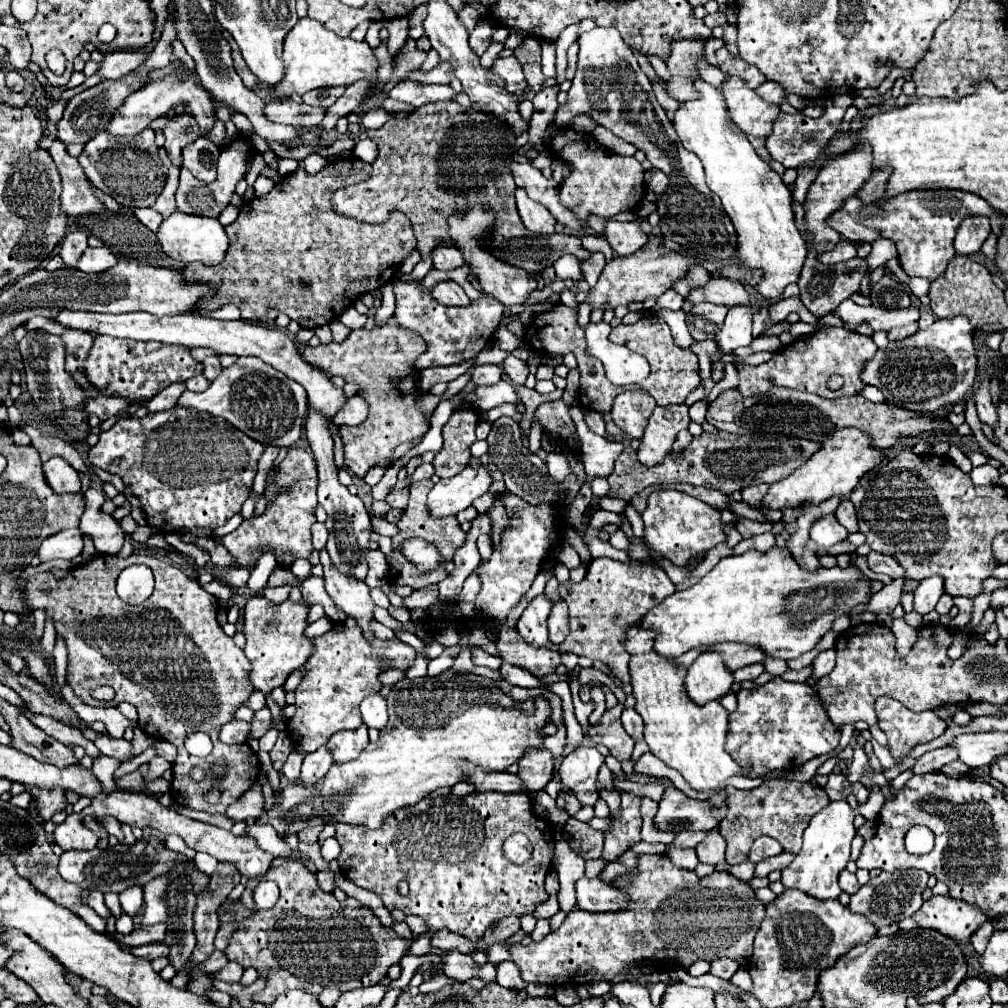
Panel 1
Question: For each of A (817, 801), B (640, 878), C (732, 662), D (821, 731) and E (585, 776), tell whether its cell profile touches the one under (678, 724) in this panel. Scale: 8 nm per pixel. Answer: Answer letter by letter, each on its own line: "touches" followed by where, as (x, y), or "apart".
A: touches (726, 797)
B: apart
C: apart
D: touches (728, 751)
E: apart

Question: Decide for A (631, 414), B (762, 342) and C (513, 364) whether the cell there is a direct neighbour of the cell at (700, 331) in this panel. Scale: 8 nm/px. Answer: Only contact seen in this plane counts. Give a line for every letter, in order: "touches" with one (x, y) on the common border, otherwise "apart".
A: apart
B: apart
C: apart

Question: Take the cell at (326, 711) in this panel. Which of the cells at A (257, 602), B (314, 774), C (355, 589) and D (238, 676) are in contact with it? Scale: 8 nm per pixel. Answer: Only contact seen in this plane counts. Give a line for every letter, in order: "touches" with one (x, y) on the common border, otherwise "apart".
A: touches (311, 652)
B: touches (316, 749)
C: touches (363, 635)
D: apart

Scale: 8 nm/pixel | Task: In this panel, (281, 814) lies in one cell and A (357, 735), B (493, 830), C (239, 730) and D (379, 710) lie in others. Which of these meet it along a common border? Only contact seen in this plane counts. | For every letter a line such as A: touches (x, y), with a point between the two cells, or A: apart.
A: touches (353, 758)
B: touches (384, 821)
C: apart
D: touches (387, 713)

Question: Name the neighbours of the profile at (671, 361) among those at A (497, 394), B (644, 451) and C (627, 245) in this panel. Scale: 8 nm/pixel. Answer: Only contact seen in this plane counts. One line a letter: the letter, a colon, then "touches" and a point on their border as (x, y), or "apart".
A: apart
B: touches (670, 404)
C: apart

